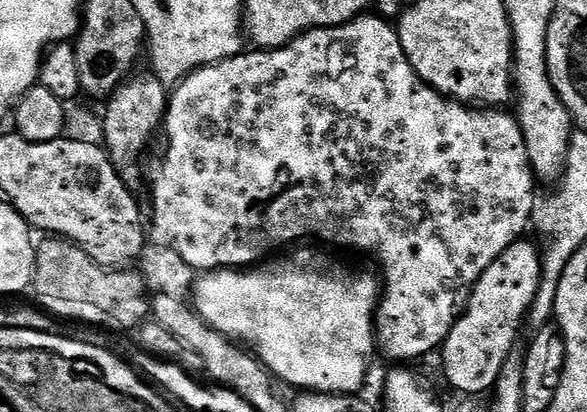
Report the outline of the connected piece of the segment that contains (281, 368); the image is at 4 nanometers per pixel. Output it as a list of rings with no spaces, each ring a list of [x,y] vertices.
[[[300,250],[293,258],[280,258],[277,262],[269,261],[265,270],[260,268],[248,268],[241,272],[236,268],[221,268],[215,272],[205,273],[196,282],[196,287],[192,290],[191,305],[196,313],[206,320],[218,332],[222,332],[227,338],[243,344],[251,353],[259,358],[269,374],[280,378],[284,382],[289,382],[292,386],[297,386],[300,392],[315,392],[318,394],[351,394],[357,393],[356,389],[364,382],[364,377],[368,374],[368,361],[374,358],[374,347],[376,346],[376,307],[382,297],[382,282],[368,270],[351,270],[348,266],[343,266],[340,262],[332,262],[328,254],[319,254],[316,250]]]

